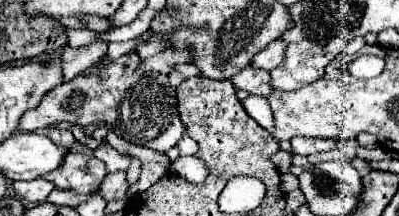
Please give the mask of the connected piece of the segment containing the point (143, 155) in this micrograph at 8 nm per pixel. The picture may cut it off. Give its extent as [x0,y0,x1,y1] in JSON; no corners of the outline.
[106,131,170,197]

